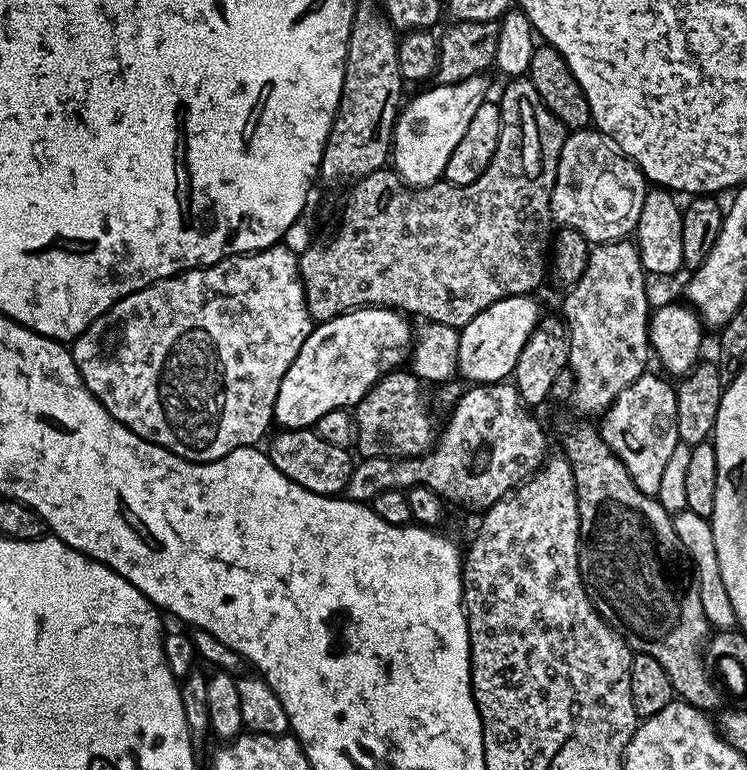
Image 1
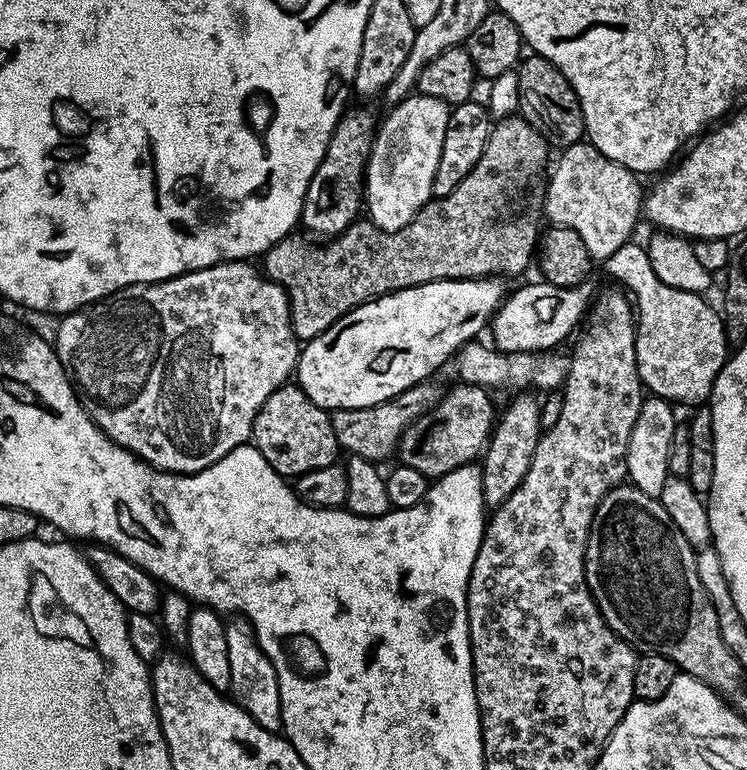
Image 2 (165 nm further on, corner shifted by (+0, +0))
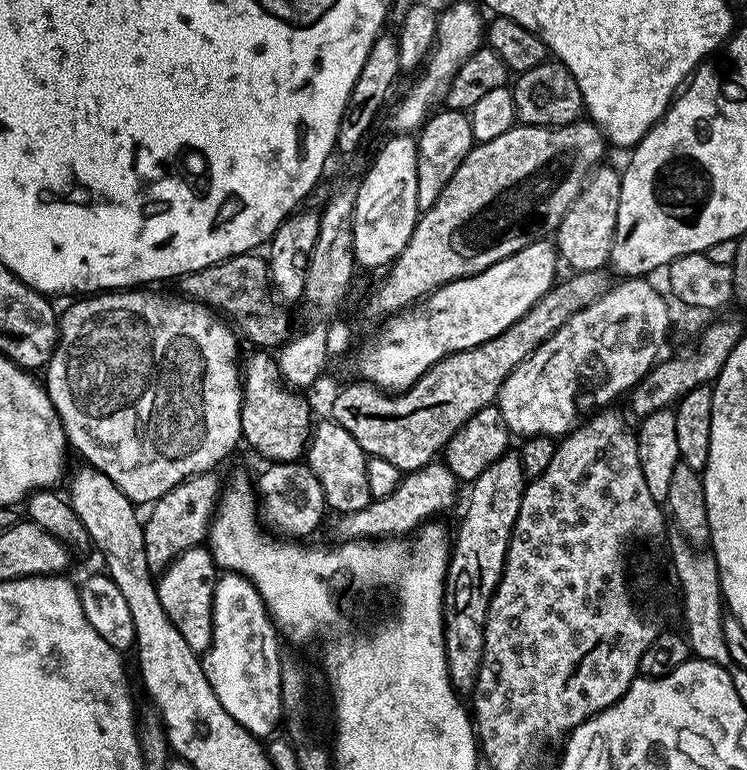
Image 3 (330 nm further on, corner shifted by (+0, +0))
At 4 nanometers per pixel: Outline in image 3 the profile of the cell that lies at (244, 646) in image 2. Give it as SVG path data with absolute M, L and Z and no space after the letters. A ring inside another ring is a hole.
M224 572L214 586L212 644L203 652L202 663L206 682L218 694L222 710L257 738L271 737L271 732L282 724L279 643L278 629L256 587L239 572Z

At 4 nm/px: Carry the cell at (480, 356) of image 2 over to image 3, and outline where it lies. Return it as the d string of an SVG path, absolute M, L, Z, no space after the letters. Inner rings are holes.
M624 278L613 283L598 302L578 310L566 326L562 326L534 354L522 361L502 382L498 407L506 422L509 433L529 436L550 436L563 438L577 427L580 416L580 404L584 408L595 409L597 406L608 406L615 396L631 393L640 379L661 359L660 347L668 336L668 327L672 316L668 313L668 304L664 301L665 293L655 288L648 278Z

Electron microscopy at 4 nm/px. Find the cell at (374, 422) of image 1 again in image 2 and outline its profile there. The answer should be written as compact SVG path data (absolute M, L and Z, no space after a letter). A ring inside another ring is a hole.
M456 382L449 392L445 391L436 401L435 408L427 414L419 416L408 428L404 429L398 449L399 463L410 466L414 470L422 470L430 478L450 474L450 470L458 470L458 466L473 463L488 447L488 438L492 435L494 421L497 419L497 409L492 409L489 389L477 384Z

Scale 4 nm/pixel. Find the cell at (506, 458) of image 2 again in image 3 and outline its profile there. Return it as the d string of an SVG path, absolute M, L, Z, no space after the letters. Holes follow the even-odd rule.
M505 454L502 458L498 458L494 461L491 466L489 466L486 470L482 470L482 474L478 474L478 478L476 480L471 481L470 488L472 488L472 493L468 496L468 505L464 508L464 517L460 520L460 529L456 532L456 540L454 536L454 543L450 548L450 555L448 558L448 574L444 582L444 641L446 642L446 662L448 663L448 673L450 674L450 682L455 686L457 693L460 694L470 694L476 688L476 679L478 678L478 670L482 666L482 654L484 653L484 631L486 630L486 618L488 617L488 611L490 610L490 602L492 601L492 596L496 592L496 587L500 585L500 579L502 578L502 574L504 573L504 563L506 562L506 554L508 553L508 547L510 546L510 538L512 537L512 531L514 530L514 522L518 518L518 510L522 506L522 498L524 497L524 490L526 487L526 477L524 471L522 470L522 462L520 461L519 455L516 454Z

